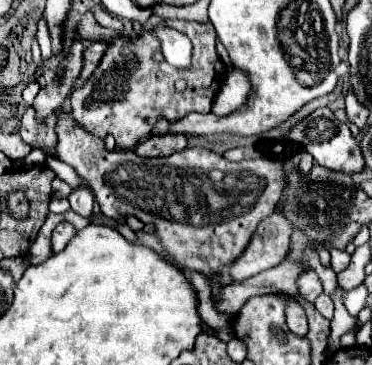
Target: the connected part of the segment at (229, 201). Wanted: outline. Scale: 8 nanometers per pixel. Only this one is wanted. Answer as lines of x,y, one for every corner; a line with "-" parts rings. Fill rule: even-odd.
57,111
57,115
57,157
87,181
101,213
115,221
137,217
145,225
151,223
175,261
205,275
219,273
219,279
213,281
213,295
233,281
229,277
231,261
241,255
259,221
273,213
287,187
287,169
298,167
301,160
298,153
289,161
259,157
235,163
203,147
185,149
169,157
145,159
125,149
107,151
103,139
77,127
69,113

